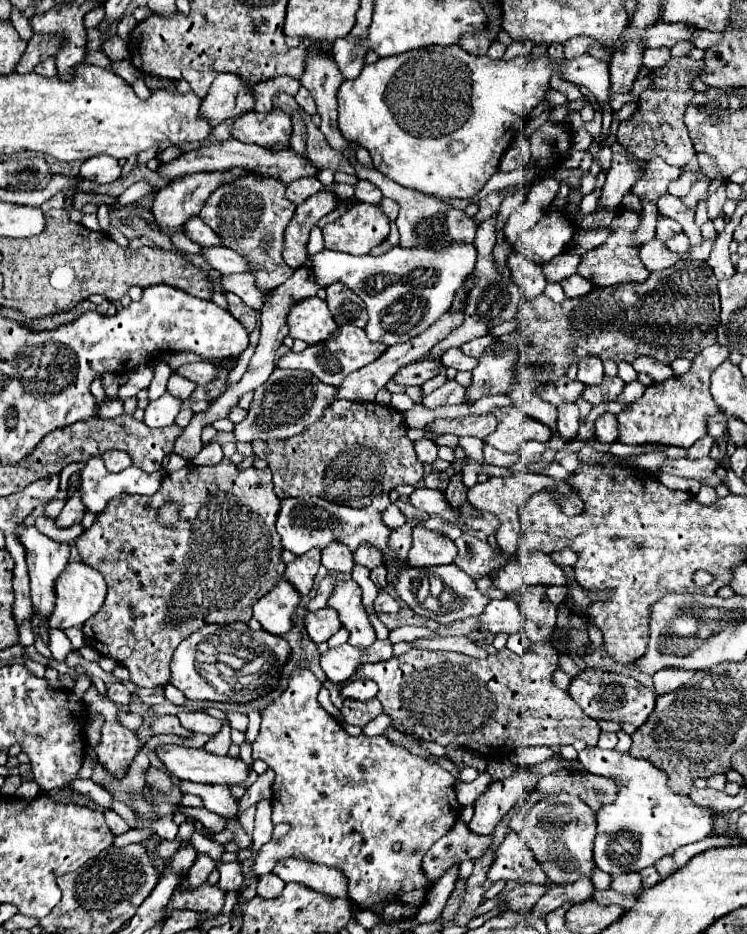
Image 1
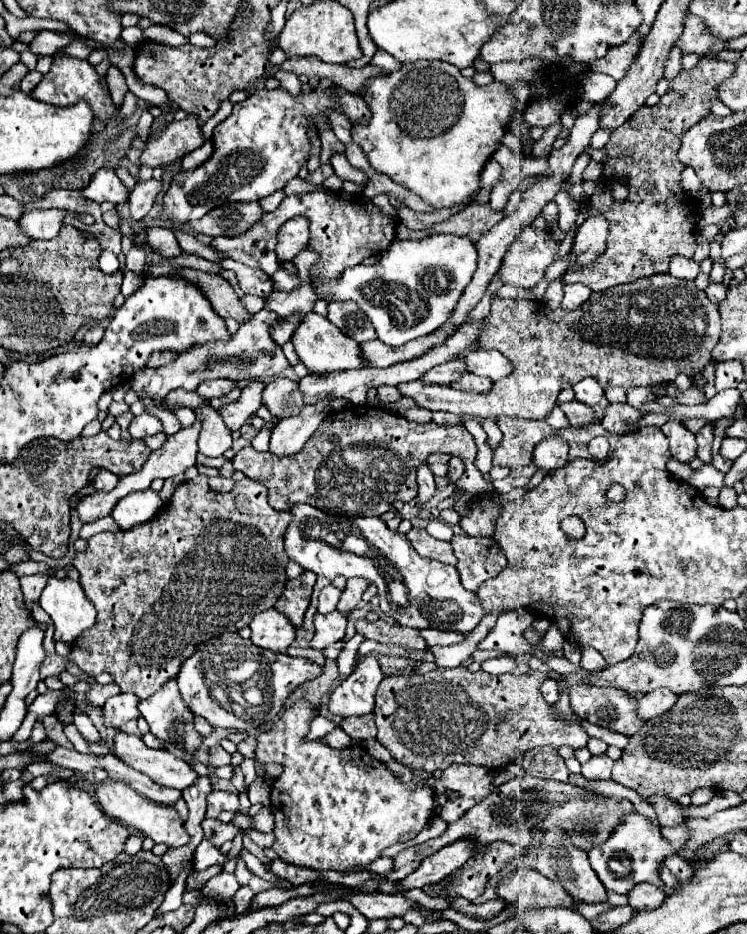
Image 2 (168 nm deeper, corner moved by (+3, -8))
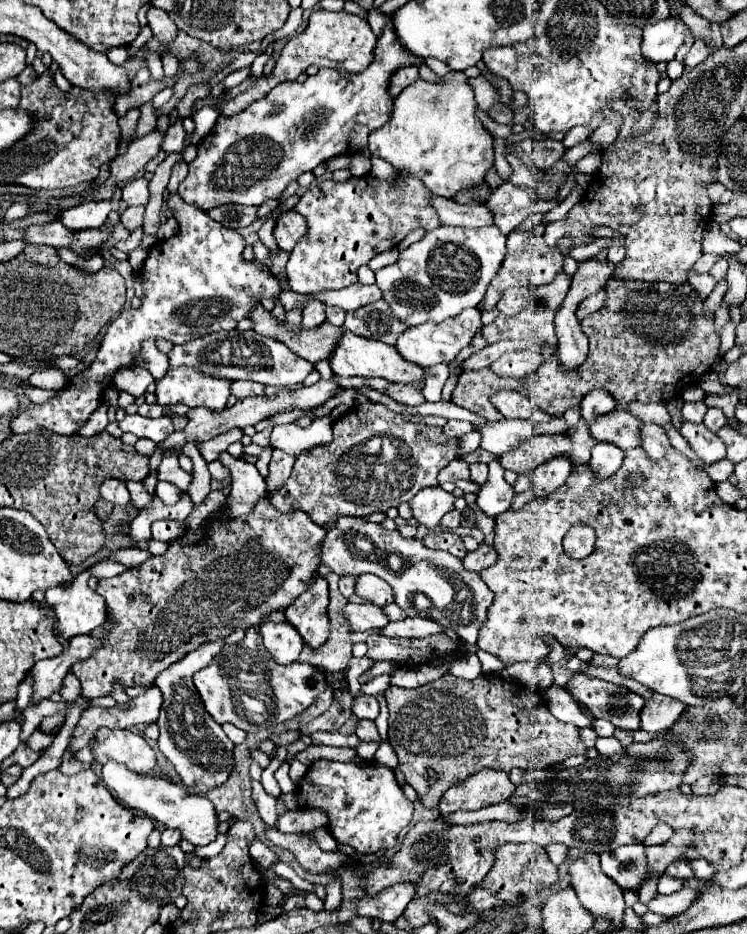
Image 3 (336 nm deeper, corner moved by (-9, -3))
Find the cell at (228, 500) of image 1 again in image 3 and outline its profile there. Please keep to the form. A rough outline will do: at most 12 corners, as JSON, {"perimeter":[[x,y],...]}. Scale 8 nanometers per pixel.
{"perimeter":[[226,507],[98,595],[84,697],[284,611],[324,529]]}

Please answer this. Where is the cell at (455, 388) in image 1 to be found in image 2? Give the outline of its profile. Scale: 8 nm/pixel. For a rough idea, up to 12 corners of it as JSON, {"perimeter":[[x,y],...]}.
{"perimeter":[[434,412],[432,420],[440,426],[456,426],[460,416],[450,412]]}

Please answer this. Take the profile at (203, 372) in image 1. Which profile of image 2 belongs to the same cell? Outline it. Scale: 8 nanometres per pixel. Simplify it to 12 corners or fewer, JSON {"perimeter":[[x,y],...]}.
{"perimeter":[[208,380],[198,386],[206,400],[226,396],[236,384],[232,380]]}

